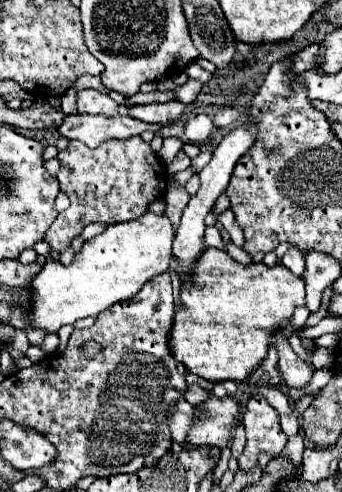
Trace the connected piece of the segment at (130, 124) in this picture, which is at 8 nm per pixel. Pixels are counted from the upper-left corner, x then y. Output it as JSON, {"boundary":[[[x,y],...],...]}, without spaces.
{"boundary":[[[68,115],[64,123],[58,127],[58,133],[66,139],[78,139],[88,147],[98,147],[108,139],[124,139],[132,135],[140,135],[142,131],[158,133],[162,125],[150,125],[144,121],[136,121],[130,115]]]}

